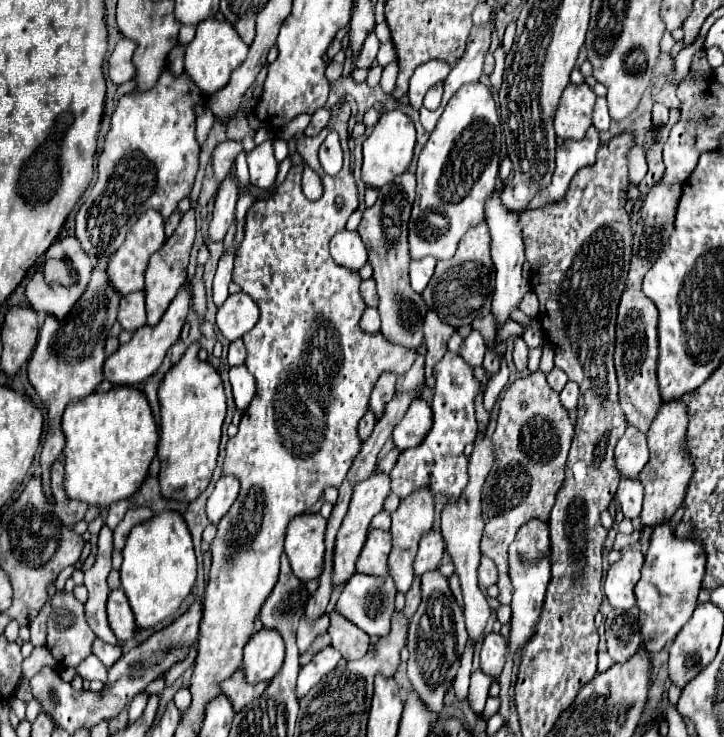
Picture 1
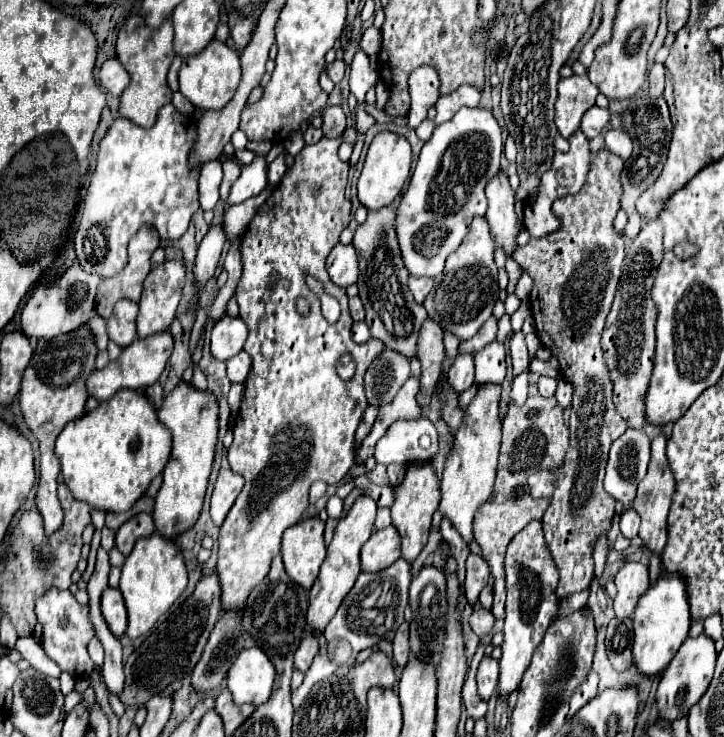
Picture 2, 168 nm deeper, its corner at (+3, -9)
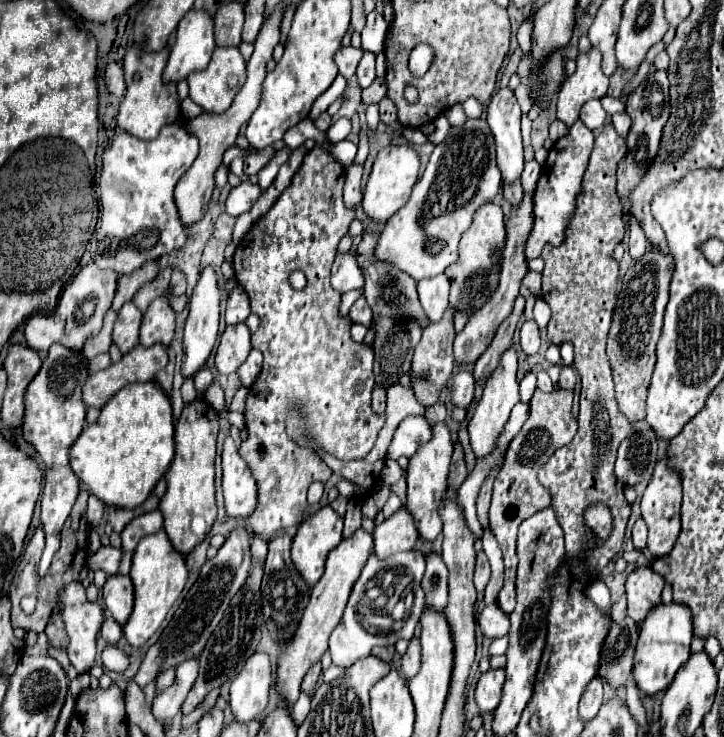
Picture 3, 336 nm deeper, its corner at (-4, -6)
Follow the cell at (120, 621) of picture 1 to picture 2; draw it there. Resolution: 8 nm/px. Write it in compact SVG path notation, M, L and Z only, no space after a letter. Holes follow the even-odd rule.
M107 587L103 591L103 597L101 597L101 613L111 629L111 633L115 637L121 637L125 635L125 629L127 629L127 609L125 609L125 603L123 603L123 597L119 593L119 589L111 589Z

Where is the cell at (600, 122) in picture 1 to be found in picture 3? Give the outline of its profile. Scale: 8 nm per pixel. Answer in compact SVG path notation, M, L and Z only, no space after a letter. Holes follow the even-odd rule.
M590 100L590 102L586 102L586 106L582 106L582 110L580 110L580 120L582 120L590 130L596 130L596 128L604 126L604 122L606 122L606 112L604 112L600 100Z

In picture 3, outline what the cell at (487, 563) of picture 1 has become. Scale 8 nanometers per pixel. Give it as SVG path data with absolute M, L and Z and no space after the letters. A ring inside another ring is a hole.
M478 552L476 556L476 572L474 572L474 586L476 590L482 594L486 584L490 580L490 564L488 564L488 558L484 552Z

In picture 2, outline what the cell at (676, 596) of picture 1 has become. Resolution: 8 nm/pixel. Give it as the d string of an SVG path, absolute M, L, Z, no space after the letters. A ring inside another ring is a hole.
M661 575L655 585L647 589L647 593L639 599L635 615L633 615L633 663L637 667L637 673L643 677L655 677L659 675L675 657L681 643L687 639L691 615L689 615L689 603L687 603L687 591L685 581L677 575Z

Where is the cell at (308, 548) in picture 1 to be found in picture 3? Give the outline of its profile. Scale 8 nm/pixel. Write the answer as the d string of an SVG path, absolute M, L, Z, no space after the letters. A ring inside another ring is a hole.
M330 506L308 516L292 540L292 562L296 570L314 586L322 574L328 552L342 540L344 518Z

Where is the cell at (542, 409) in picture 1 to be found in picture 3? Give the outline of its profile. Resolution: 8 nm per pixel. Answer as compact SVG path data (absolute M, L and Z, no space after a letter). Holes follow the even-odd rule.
M554 388L552 392L536 390L530 400L530 418L510 442L506 450L504 466L494 480L494 492L492 492L492 504L490 504L490 530L494 532L504 554L506 578L504 578L504 588L500 590L500 596L498 596L498 606L506 614L510 614L516 606L514 602L514 580L516 580L516 562L518 562L516 532L522 520L552 504L550 492L546 492L538 484L536 472L560 446L570 444L572 438L576 436L578 424L576 424L576 418L570 414L570 410L572 410L572 390L562 390L562 388Z

